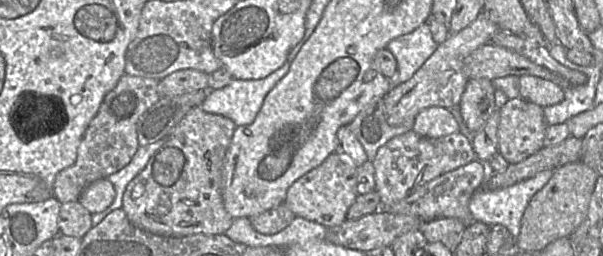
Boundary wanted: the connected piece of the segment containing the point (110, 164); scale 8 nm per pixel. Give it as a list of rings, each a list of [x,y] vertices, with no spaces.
[[[126,74],[119,79],[116,86],[105,95],[97,114],[89,123],[78,146],[74,164],[61,170],[56,175],[53,185],[53,197],[55,199],[61,204],[78,201],[81,193],[89,184],[118,172],[131,161],[140,147],[137,137],[137,123],[144,112],[161,98],[157,90],[159,81]]]

